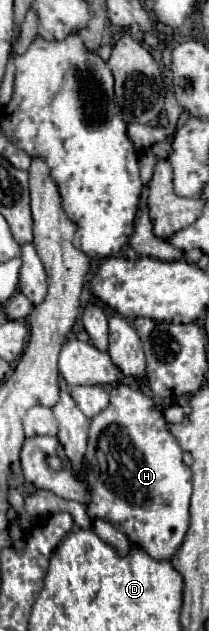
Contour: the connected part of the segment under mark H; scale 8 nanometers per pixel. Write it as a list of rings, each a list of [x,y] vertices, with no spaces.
[[[125,384],[111,390],[109,408],[91,420],[85,470],[77,476],[67,456],[61,454],[55,436],[27,438],[21,466],[33,488],[45,488],[65,500],[85,504],[91,520],[107,520],[149,556],[165,560],[173,558],[189,528],[191,468],[183,464],[183,450],[169,432],[165,418],[155,410],[155,402],[141,394]]]

